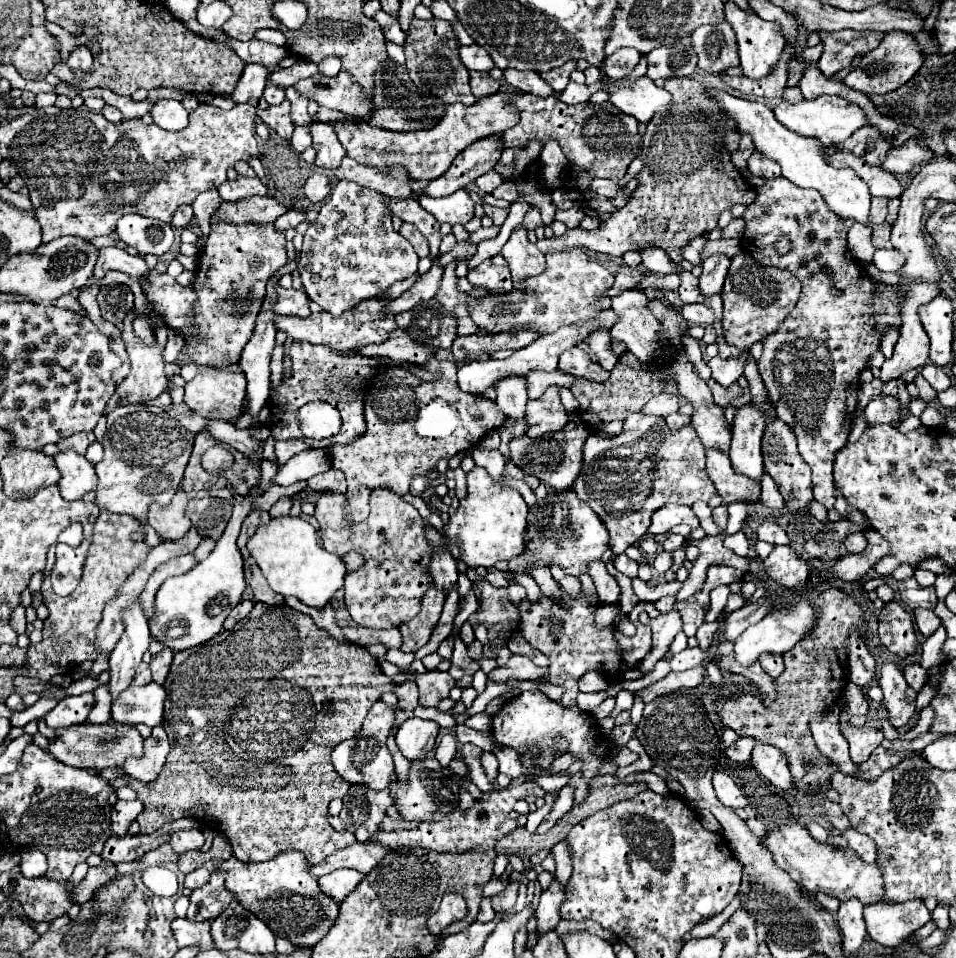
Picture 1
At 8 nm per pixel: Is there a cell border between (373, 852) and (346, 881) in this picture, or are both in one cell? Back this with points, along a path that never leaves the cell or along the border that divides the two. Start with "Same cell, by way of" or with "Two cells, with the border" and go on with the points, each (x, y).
Two cells, with the border (317, 878), (323, 877), (324, 875), (329, 875), (330, 873), (333, 873), (334, 871), (343, 868), (361, 871), (362, 873), (364, 873), (365, 876)

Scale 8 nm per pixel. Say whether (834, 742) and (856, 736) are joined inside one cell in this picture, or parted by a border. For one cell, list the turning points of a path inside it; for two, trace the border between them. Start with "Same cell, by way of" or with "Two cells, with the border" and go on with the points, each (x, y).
Two cells, with the border (840, 726), (840, 733), (846, 738), (848, 744), (850, 759), (856, 765), (859, 765)

